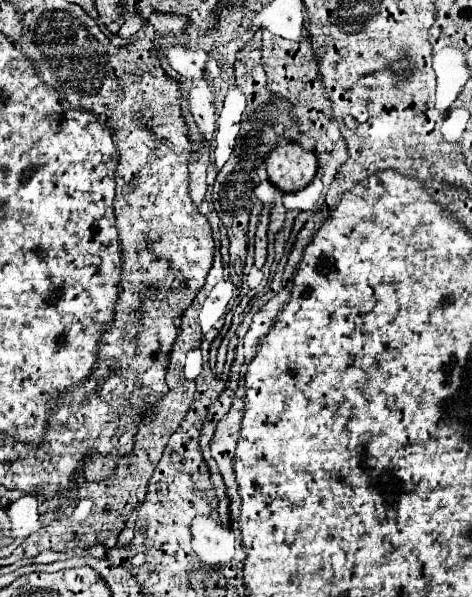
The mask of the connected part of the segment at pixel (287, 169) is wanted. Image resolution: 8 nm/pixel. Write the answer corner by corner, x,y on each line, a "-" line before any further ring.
289,142
271,150
265,160
269,180
285,194
309,186
317,172
317,156
301,150
297,142

